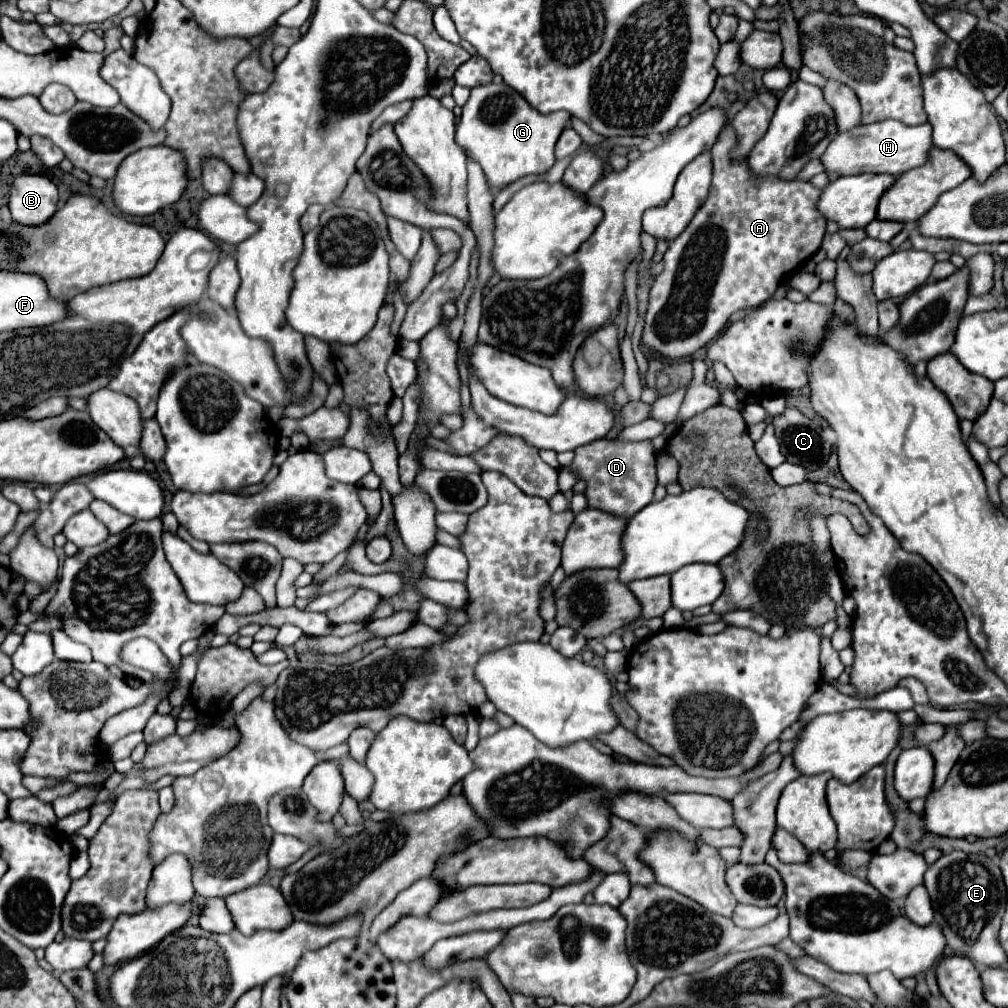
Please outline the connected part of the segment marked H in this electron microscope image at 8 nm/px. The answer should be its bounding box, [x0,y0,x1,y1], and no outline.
[820,119,932,177]

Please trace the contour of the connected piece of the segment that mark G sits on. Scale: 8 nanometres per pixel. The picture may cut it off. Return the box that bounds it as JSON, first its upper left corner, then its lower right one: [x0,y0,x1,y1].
[456,83,572,189]

